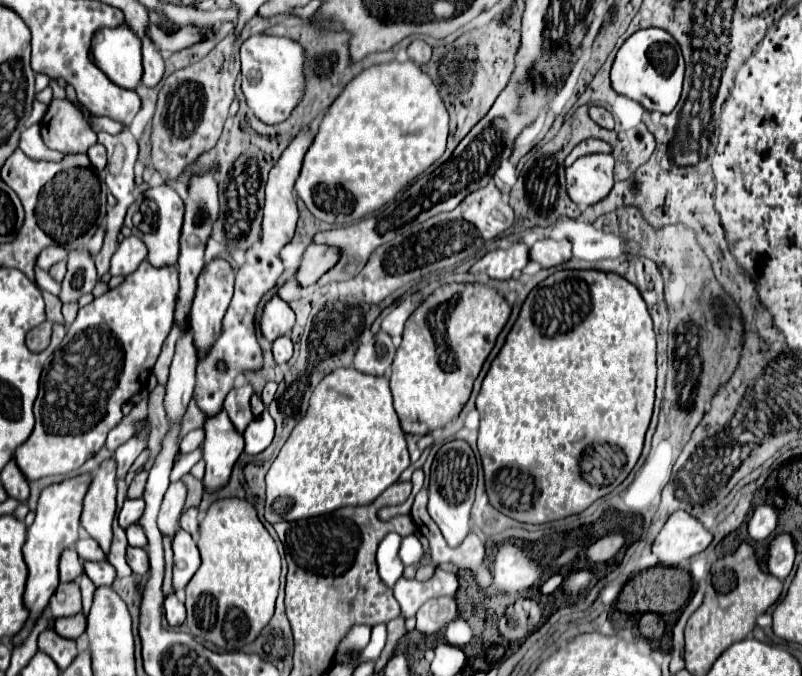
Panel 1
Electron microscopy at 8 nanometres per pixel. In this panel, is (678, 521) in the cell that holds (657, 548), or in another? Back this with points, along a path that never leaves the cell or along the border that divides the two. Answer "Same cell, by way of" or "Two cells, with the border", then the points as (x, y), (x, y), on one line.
Same cell, by way of (666, 537)

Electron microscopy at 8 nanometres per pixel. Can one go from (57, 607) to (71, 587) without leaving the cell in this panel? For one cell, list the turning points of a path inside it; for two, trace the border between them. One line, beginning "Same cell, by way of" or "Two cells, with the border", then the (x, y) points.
Same cell, by way of (64, 608)

